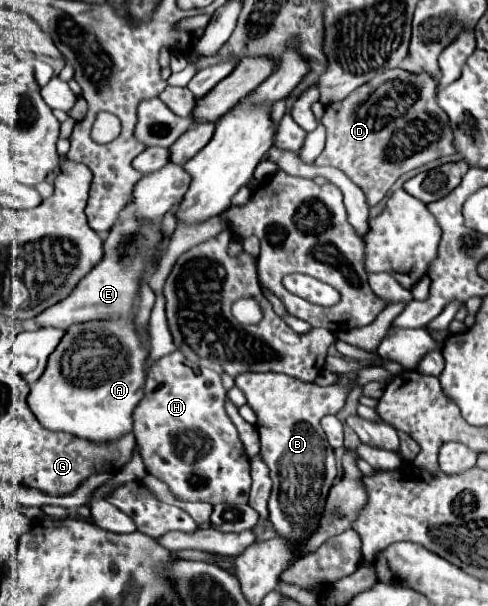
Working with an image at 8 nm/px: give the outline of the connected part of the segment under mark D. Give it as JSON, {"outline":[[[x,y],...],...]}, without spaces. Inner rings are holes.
{"outline":[[[394,68],[372,78],[368,84],[362,84],[344,100],[332,102],[330,106],[326,106],[326,112],[322,116],[322,124],[326,126],[328,136],[324,150],[316,160],[316,166],[334,166],[342,170],[354,184],[364,190],[364,194],[368,196],[368,204],[376,206],[402,174],[416,170],[436,158],[456,154],[448,114],[434,102],[436,92],[438,80],[434,82],[428,72],[416,74],[402,68]]]}

